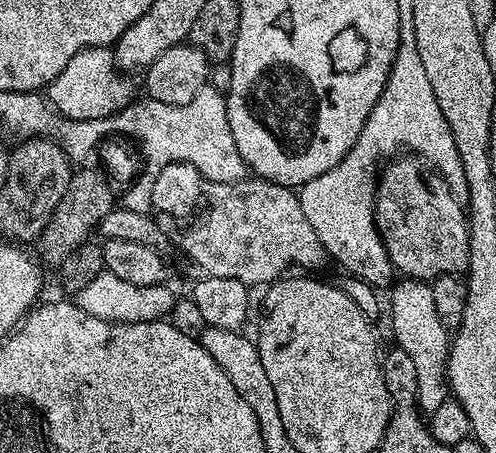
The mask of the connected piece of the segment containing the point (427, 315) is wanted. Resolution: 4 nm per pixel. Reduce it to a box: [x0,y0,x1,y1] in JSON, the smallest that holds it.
[390,279,450,416]

